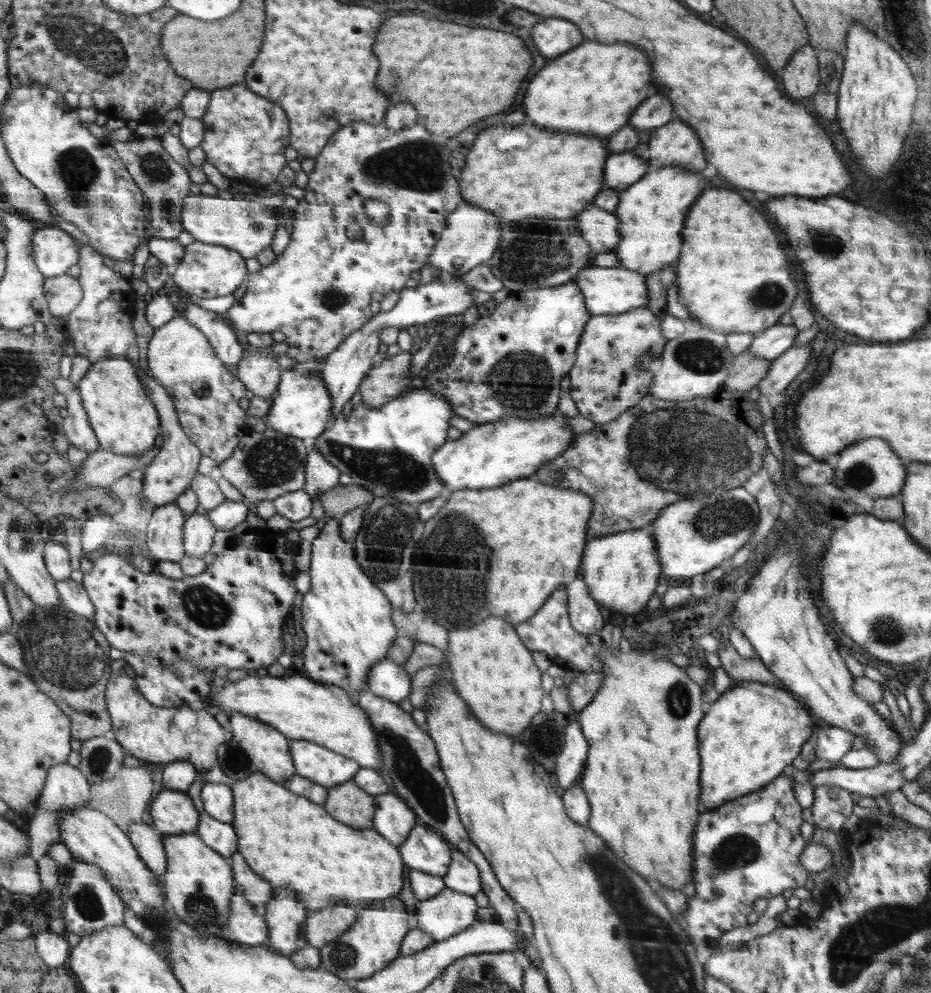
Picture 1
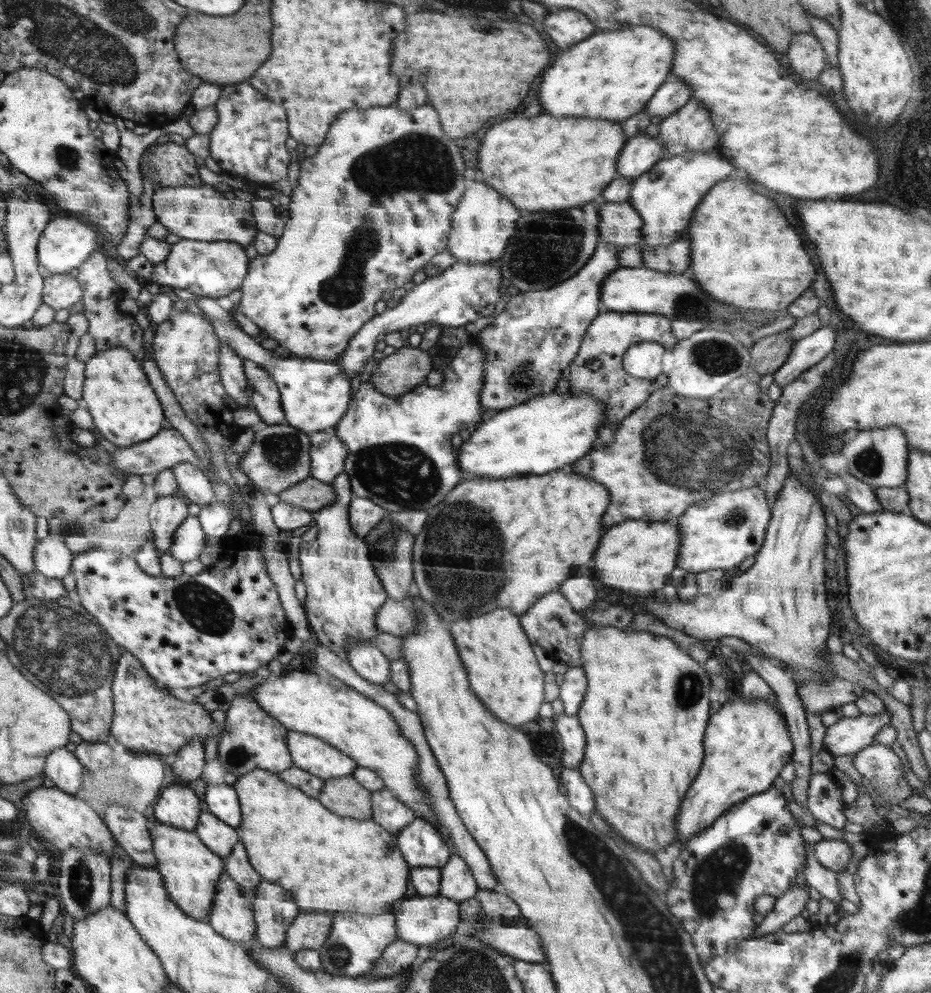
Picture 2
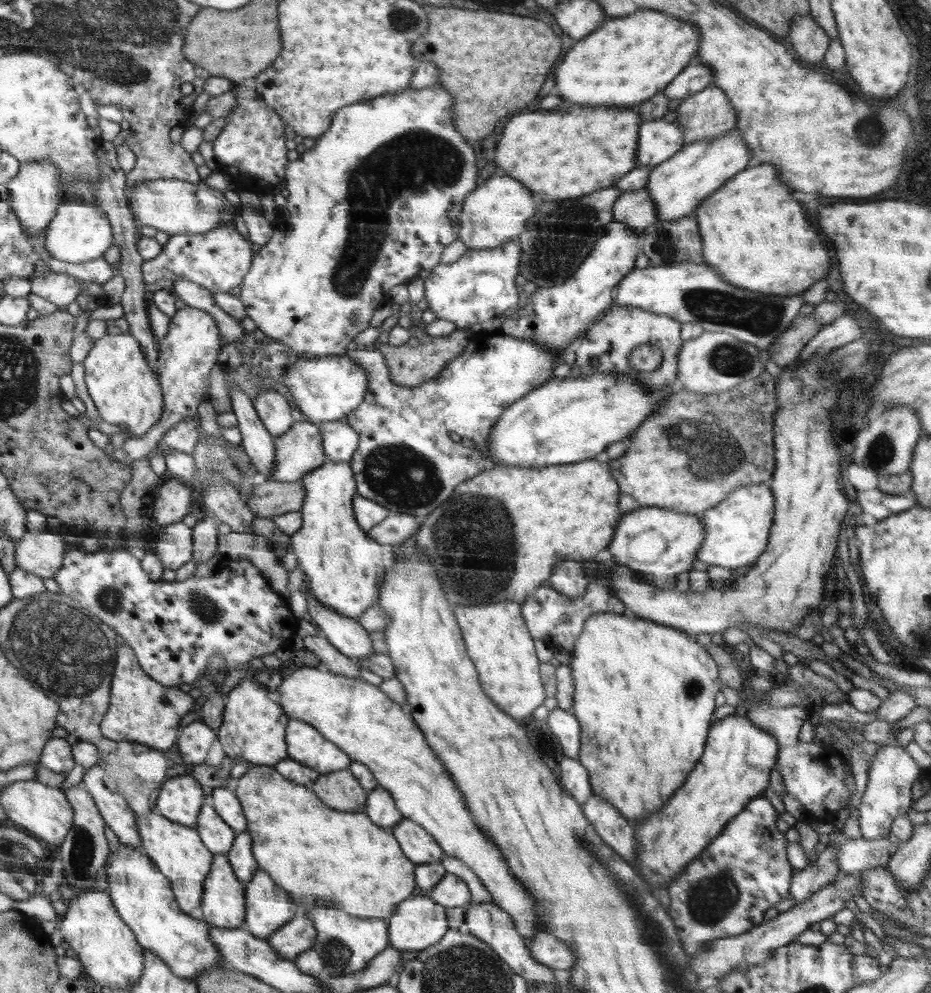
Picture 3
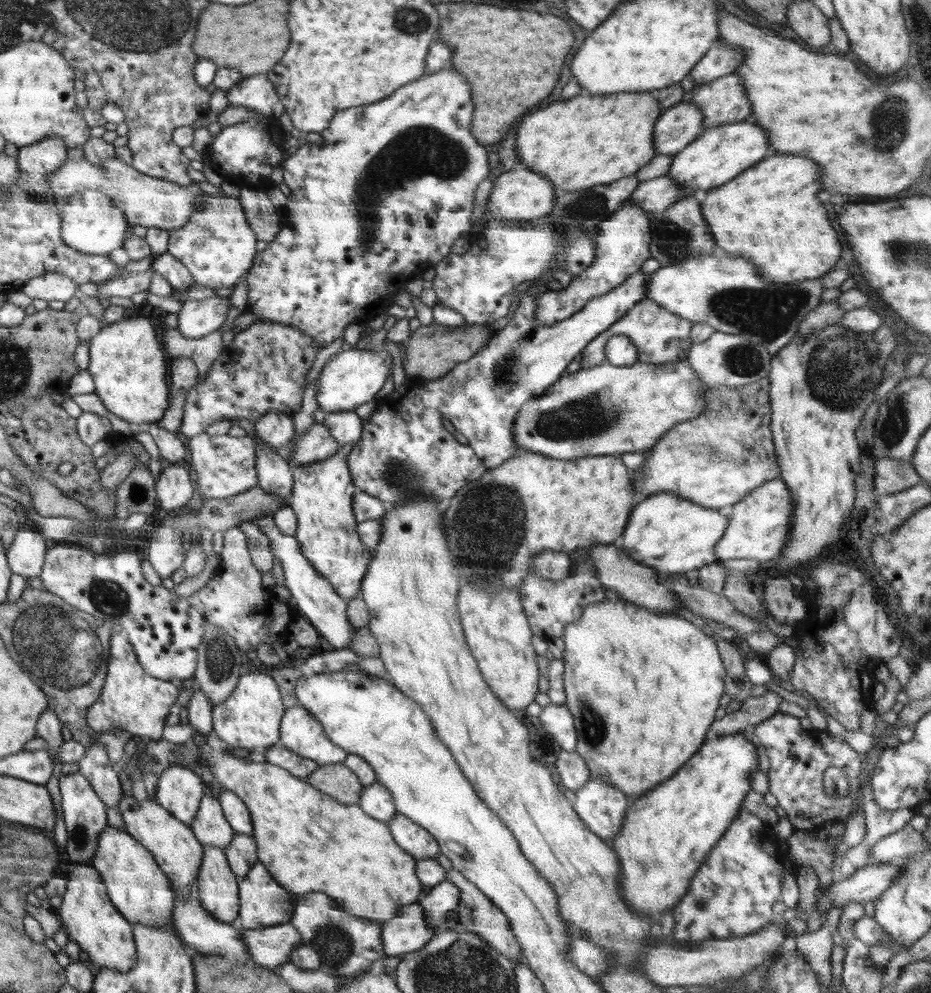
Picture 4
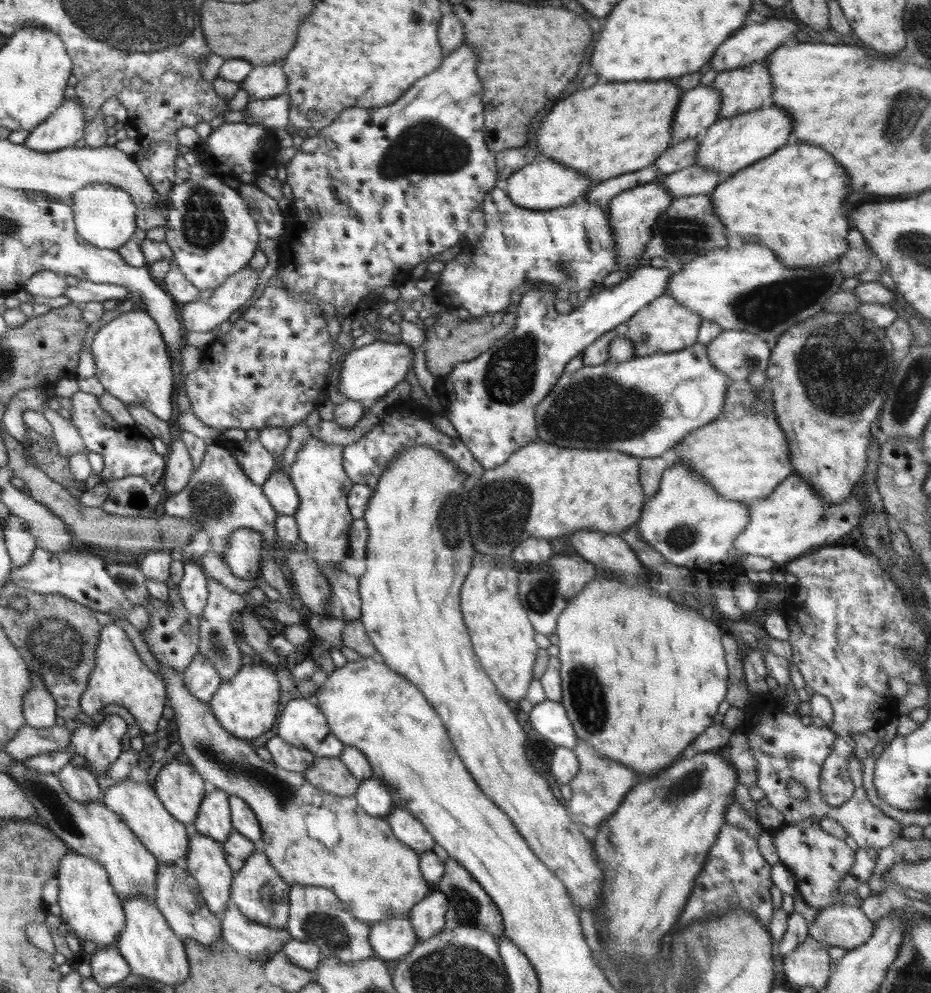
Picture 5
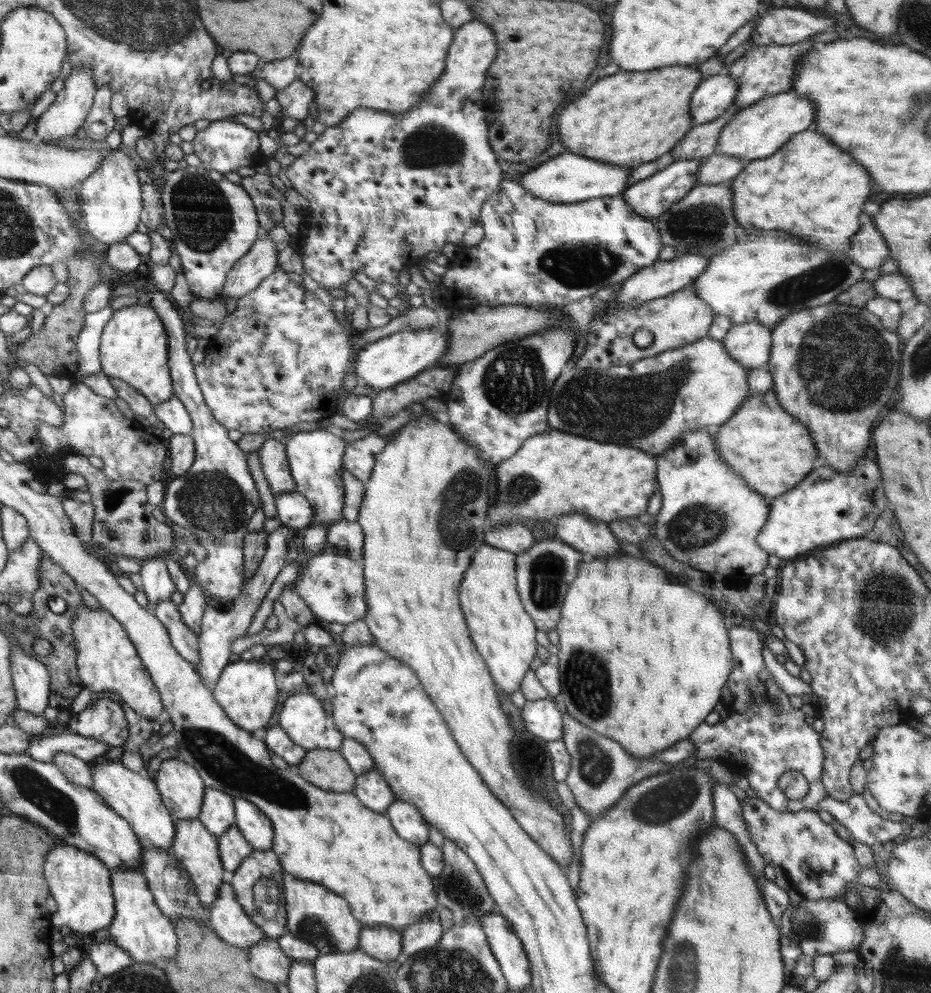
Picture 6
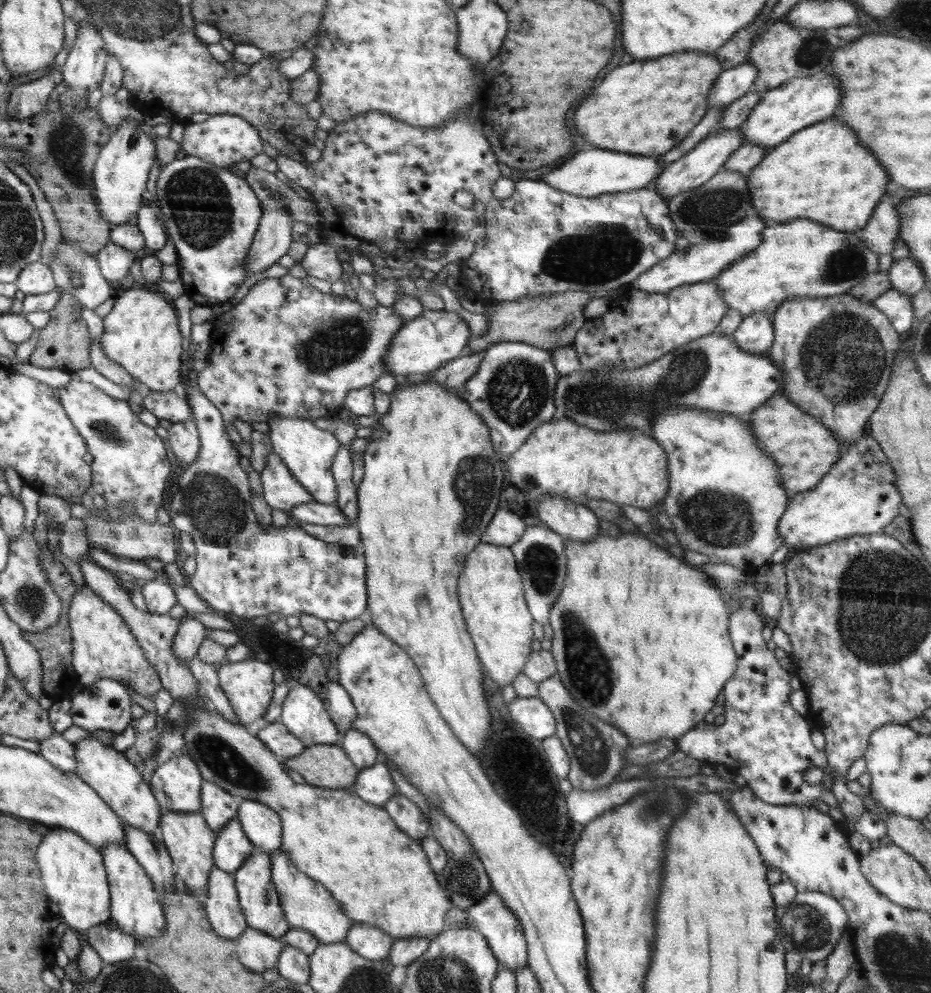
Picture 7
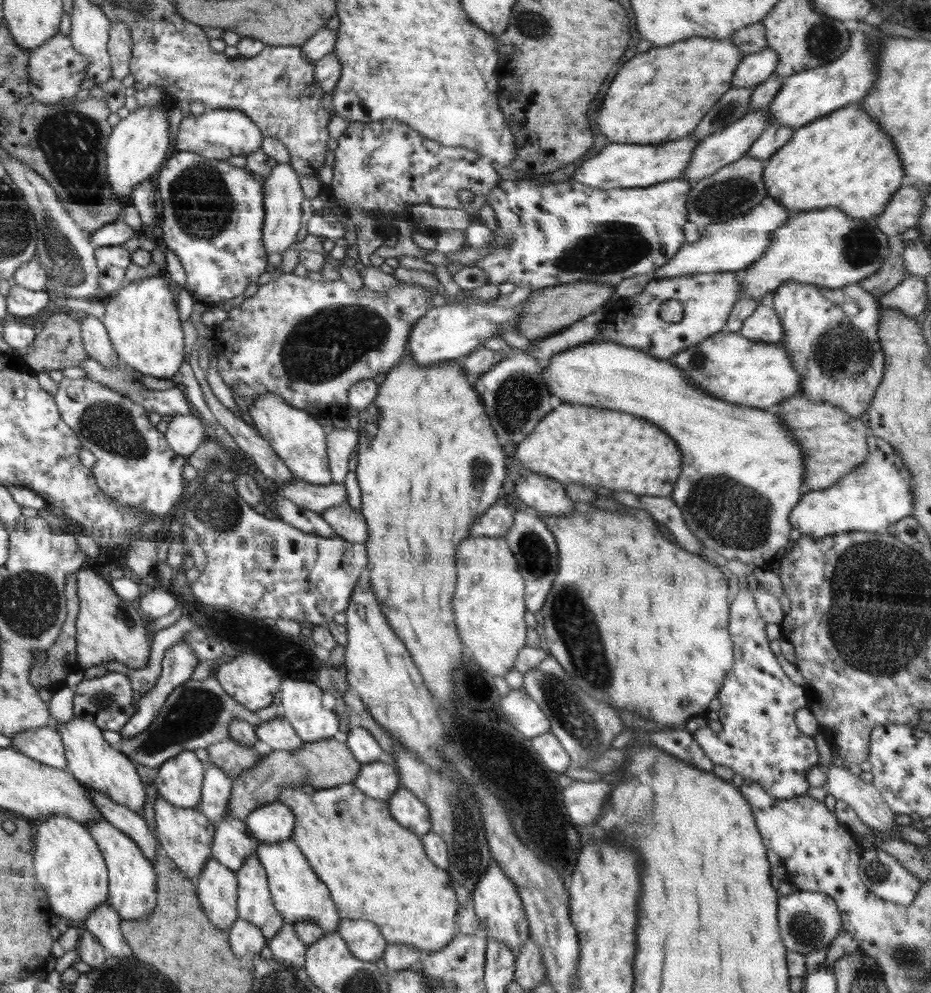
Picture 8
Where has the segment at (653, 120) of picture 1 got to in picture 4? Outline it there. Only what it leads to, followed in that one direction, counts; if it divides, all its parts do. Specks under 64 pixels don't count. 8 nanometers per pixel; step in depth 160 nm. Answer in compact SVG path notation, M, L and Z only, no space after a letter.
M717 40L692 67L689 75L696 86L708 84L721 76L734 73L734 69L739 67L742 61L743 54L737 46L723 46Z

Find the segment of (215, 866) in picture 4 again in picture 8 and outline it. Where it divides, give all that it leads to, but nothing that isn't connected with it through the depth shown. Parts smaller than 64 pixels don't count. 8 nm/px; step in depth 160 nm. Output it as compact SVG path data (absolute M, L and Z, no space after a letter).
M158 794L154 802L154 812L158 845L186 876L198 879L205 864L212 858L211 847L214 846L216 826L198 808L178 808Z

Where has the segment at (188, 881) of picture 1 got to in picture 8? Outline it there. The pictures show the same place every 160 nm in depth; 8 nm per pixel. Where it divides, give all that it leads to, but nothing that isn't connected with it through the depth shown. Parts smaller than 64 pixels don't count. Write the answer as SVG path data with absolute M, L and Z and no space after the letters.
M72 716L68 722L59 722L55 729L61 734L66 748L66 770L82 784L138 813L144 806L144 786L140 788L140 778L136 774L136 766L130 762L131 757L108 745L102 737L102 729L92 721Z

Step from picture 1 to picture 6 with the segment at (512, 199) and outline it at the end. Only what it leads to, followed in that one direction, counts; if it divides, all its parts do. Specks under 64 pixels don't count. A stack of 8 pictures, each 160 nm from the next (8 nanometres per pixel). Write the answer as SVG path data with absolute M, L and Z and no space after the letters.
M663 66L644 72L620 72L614 76L606 76L598 80L588 92L584 92L578 100L568 104L558 114L558 138L566 150L576 155L614 164L618 167L636 169L642 164L653 162L670 153L674 145L684 138L693 127L690 112L691 98L696 87L702 82L698 66Z

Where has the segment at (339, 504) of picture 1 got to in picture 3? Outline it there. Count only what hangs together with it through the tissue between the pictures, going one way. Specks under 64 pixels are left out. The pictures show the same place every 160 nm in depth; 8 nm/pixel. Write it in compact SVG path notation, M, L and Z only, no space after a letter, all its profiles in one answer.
M267 480L256 485L250 494L242 496L245 505L260 518L273 518L288 512L296 512L302 508L305 499L305 490L300 481L272 481Z

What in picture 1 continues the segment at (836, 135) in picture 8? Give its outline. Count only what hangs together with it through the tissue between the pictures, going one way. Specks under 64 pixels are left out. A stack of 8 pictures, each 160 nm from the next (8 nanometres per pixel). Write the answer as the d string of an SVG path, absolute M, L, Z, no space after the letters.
M730 190L704 191L689 208L681 237L680 256L675 263L677 292L680 303L687 307L692 318L701 322L702 327L726 335L734 332L755 334L774 326L780 316L789 312L798 290L792 272L788 270L788 256L764 214L742 200L740 194Z

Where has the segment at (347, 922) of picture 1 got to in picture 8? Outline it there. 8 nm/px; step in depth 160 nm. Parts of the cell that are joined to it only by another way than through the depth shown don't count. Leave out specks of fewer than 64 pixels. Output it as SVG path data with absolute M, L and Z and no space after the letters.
M213 857L197 879L199 897L208 921L216 928L229 930L238 920L238 873Z

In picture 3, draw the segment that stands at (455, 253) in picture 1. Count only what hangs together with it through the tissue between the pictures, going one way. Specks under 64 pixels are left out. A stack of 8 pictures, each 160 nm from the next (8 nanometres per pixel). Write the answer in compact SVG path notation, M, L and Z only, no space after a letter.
M494 174L484 184L477 186L475 192L470 192L462 203L460 214L460 239L468 250L496 248L516 239L524 232L524 222L534 216L536 202L534 196L512 176Z

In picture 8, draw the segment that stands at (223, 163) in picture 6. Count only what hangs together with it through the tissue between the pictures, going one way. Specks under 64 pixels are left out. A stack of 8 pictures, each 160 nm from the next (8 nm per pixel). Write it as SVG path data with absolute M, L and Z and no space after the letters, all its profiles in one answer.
M236 109L206 110L200 116L191 114L181 120L176 135L176 151L189 151L205 159L226 161L232 156L248 157L256 153L263 144L263 133L259 125L247 115Z

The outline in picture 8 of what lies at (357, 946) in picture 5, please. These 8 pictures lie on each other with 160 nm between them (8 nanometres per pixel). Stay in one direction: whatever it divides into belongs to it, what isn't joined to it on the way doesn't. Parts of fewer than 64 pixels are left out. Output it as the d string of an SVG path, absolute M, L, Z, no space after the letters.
M291 838L283 842L260 842L257 855L267 872L271 884L271 895L276 908L283 916L283 921L290 923L312 922L327 933L338 932L340 920L335 901L331 899L330 889L319 879L314 869L308 864L302 849Z

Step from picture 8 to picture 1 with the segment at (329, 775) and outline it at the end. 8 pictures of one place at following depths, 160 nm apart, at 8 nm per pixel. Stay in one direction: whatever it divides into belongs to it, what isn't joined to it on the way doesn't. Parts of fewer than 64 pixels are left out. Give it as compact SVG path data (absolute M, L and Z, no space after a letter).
M352 781L341 783L327 792L323 807L332 812L336 820L352 824L352 828L374 828L375 795L364 792Z

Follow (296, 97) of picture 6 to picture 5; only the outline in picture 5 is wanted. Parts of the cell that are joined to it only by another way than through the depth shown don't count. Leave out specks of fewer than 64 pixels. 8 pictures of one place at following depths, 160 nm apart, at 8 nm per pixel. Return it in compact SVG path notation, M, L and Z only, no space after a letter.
M283 92L272 98L249 101L245 111L250 120L258 120L258 125L282 128L289 123L290 107L289 94Z

